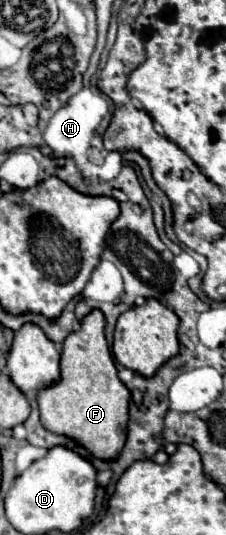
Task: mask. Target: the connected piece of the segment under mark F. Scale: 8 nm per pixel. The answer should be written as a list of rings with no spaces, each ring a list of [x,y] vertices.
[[[92,309],[84,319],[80,321],[80,329],[72,331],[64,343],[62,343],[62,355],[60,355],[60,381],[56,385],[44,387],[38,391],[38,407],[40,407],[40,419],[42,425],[58,435],[74,437],[80,445],[84,445],[94,457],[100,459],[114,459],[126,441],[126,423],[128,423],[128,401],[130,393],[124,387],[124,383],[116,375],[116,365],[108,349],[108,341],[104,337],[104,313],[100,309]]]

